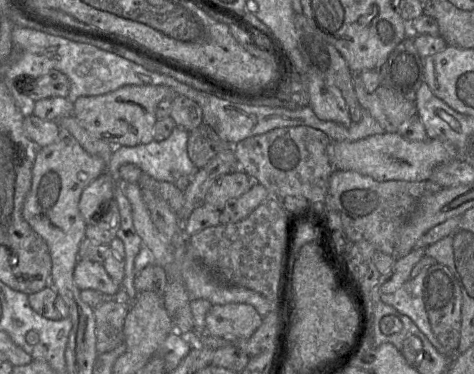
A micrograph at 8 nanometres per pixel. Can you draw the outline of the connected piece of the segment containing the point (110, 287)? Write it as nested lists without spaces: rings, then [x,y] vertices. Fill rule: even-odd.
[[[79,258],[74,267],[73,281],[82,289],[93,289],[105,296],[118,292],[120,286],[107,273],[102,263]]]

